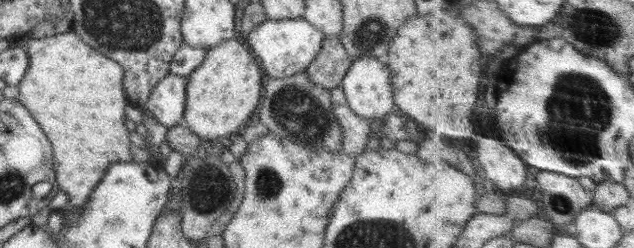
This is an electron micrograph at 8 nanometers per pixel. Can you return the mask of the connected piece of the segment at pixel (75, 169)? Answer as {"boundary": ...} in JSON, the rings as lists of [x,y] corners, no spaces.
{"boundary":[[[72,29],[41,39],[28,38],[23,47],[29,57],[29,64],[18,85],[17,99],[38,121],[52,143],[57,186],[68,193],[70,207],[82,207],[112,162],[132,161],[129,131],[124,125],[124,106],[129,103],[123,88],[126,71],[112,58],[84,43]]]}

